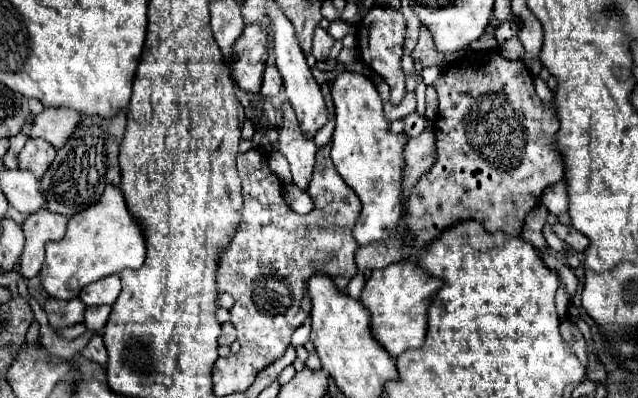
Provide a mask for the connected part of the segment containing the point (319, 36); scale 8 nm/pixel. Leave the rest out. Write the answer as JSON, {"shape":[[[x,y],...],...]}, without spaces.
{"shape":[[[317,27],[315,29],[315,35],[313,35],[313,55],[315,55],[315,59],[317,61],[325,61],[327,59],[327,55],[329,55],[329,51],[331,51],[331,47],[333,47],[333,39],[331,39],[331,35],[325,31],[325,29],[321,29],[321,27]]]}

